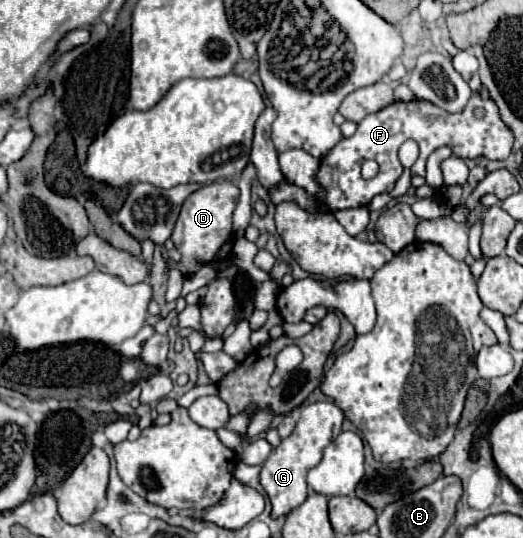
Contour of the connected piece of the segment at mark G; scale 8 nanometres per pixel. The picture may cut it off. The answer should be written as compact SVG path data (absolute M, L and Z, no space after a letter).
M317 401L317 403L305 405L301 409L297 427L295 427L293 415L283 417L281 425L277 427L283 441L277 449L271 451L271 455L267 457L267 461L261 467L261 475L259 475L259 483L271 501L273 519L277 519L281 515L289 515L295 507L299 507L305 501L305 497L307 497L305 477L321 461L323 449L333 441L333 429L339 427L339 423L343 423L343 419L345 419L343 411L331 401Z

